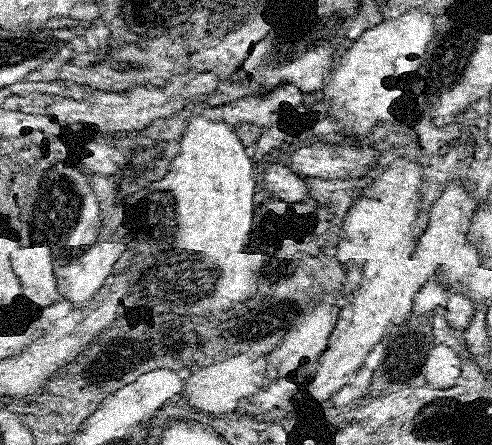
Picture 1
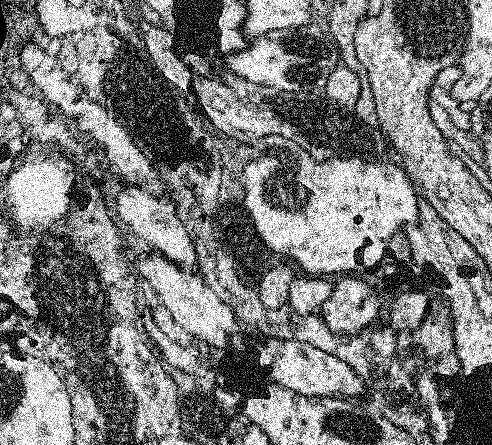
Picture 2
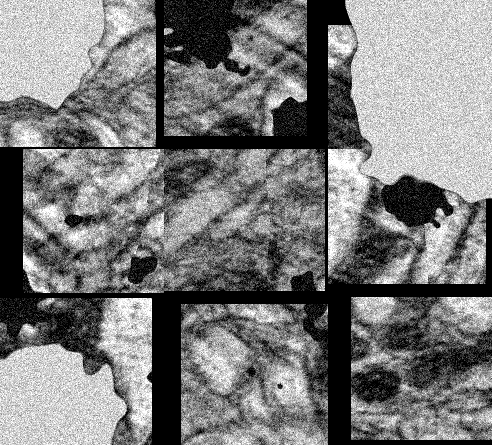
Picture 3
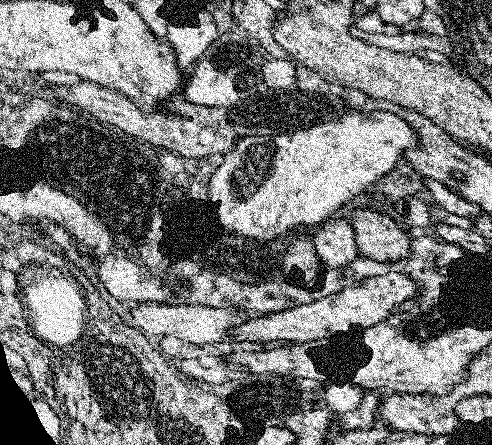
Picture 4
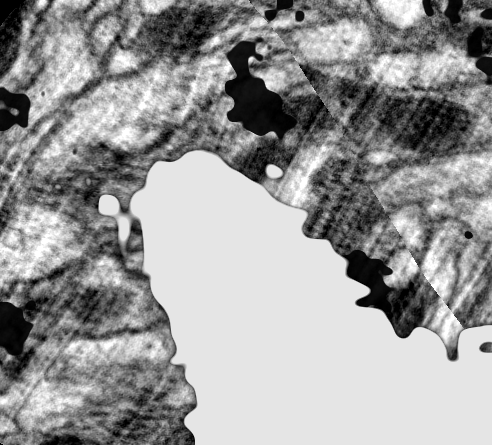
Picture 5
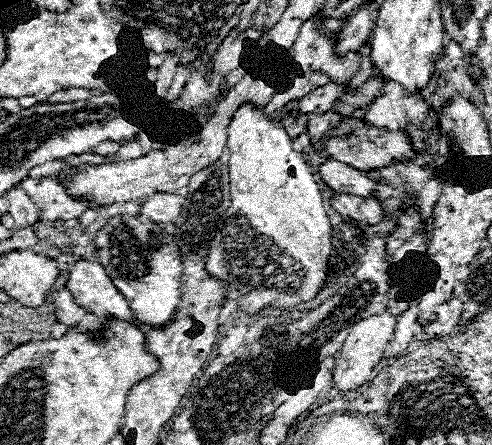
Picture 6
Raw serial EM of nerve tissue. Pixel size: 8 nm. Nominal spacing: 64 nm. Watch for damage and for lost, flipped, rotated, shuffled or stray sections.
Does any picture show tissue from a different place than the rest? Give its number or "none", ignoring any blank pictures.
none

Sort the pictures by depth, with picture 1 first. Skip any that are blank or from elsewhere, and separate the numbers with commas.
1, 5, 6, 3, 4, 2

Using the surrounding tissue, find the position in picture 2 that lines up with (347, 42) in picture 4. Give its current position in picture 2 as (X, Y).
(411, 90)

